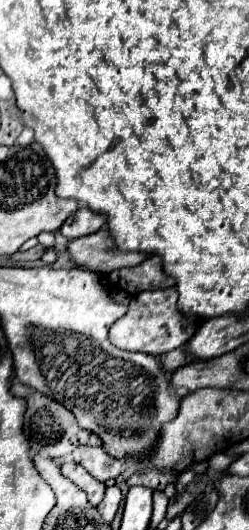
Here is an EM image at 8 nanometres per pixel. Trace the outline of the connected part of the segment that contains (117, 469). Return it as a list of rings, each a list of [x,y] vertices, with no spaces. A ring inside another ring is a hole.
[[[80,446],[72,452],[72,460],[84,466],[100,482],[106,482],[108,478],[116,478],[122,474],[122,462],[108,456],[102,446],[96,448]]]

